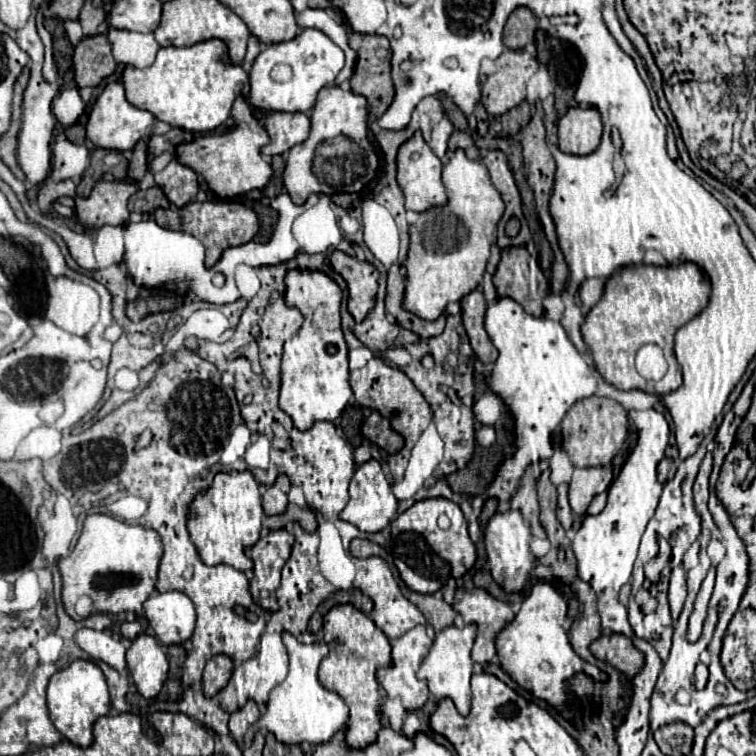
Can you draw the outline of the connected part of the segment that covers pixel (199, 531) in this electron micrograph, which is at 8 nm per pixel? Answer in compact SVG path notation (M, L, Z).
M249 470L245 472L217 472L213 484L207 490L201 490L191 500L191 510L187 518L189 536L199 552L199 558L207 566L229 564L237 570L251 570L253 562L245 554L247 546L253 546L259 540L261 532L261 492Z

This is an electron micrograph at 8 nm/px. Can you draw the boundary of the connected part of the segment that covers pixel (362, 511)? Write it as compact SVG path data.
M367 460L365 464L361 464L357 468L357 472L353 474L351 486L349 486L349 502L347 506L341 510L339 518L345 522L351 522L353 526L357 526L361 532L381 532L397 514L397 498L391 492L391 484L387 482L381 464L377 460Z

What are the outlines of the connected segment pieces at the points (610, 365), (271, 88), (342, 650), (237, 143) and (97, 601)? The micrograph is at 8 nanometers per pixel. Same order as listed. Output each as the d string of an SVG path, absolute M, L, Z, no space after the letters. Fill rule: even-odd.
M693 262L675 266L635 264L617 270L607 280L601 300L591 308L581 326L583 340L589 346L595 368L603 380L619 390L643 390L657 396L677 390L681 386L681 370L673 354L673 336L707 306L709 294L709 278ZM645 344L657 344L665 352L669 370L659 382L649 382L635 370L635 354Z
M305 28L301 30L293 40L287 42L279 42L279 44L269 44L253 62L251 74L249 74L249 82L251 82L251 94L249 94L249 104L253 108L259 110L279 110L279 112L309 112L315 104L315 98L319 94L321 88L329 86L335 82L337 74L341 72L345 64L345 56L343 50L339 50L339 46L335 46L331 42L331 38L327 38L327 34L323 34L317 28ZM285 62L291 64L293 68L293 78L285 84L277 84L271 80L269 72L275 64Z
M351 604L333 606L325 614L323 622L323 634L325 642L339 642L337 652L326 656L319 665L318 678L321 684L337 692L345 704L349 706L349 720L347 720L347 732L345 742L353 750L361 750L375 742L377 732L383 726L383 696L379 694L379 682L377 682L377 668L391 664L391 646L383 630L375 626L375 622L365 616L361 610L357 610Z
M243 96L235 98L231 110L231 130L229 132L209 132L209 134L193 134L191 142L183 142L175 148L175 156L183 166L193 168L197 174L205 178L209 188L217 192L221 198L231 198L237 194L245 194L255 188L265 188L271 178L271 166L263 160L261 146L269 142L269 134L253 116L253 108L247 104Z
M89 514L83 522L83 530L73 552L69 552L65 558L59 558L59 570L63 576L63 604L67 614L79 620L75 604L81 596L91 596L97 612L141 614L143 602L155 592L157 568L161 556L163 556L163 546L155 530L133 526L107 514ZM107 574L131 580L121 582L117 586L103 586L101 578Z

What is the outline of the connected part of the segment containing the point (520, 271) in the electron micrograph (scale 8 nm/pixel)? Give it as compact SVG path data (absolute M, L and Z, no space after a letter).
M511 246L507 250L501 250L501 260L493 274L493 284L497 286L499 296L513 298L525 308L525 312L533 316L543 314L542 299L546 297L549 290L548 280L539 266L538 258L527 252L525 246Z

